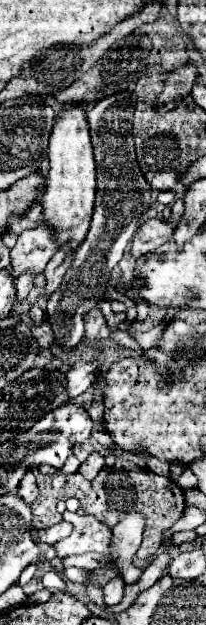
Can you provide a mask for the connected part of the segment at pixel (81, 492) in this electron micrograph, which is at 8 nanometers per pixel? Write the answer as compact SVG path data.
M118 460L114 466L104 466L94 480L86 480L80 472L70 476L54 476L54 474L38 474L38 488L40 496L36 502L30 504L34 512L34 528L48 528L63 520L58 512L58 502L66 500L70 496L76 496L80 500L80 506L96 516L100 522L108 524L110 528L116 526L128 512L142 512L146 516L146 530L143 533L142 552L138 552L138 558L150 560L158 554L162 546L162 534L172 528L172 524L182 516L184 512L184 492L180 486L160 474L154 474L146 468L140 468L138 464L130 460Z

